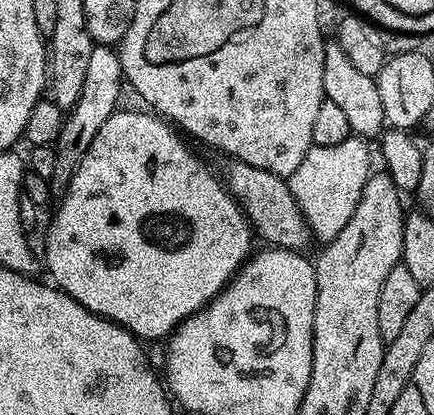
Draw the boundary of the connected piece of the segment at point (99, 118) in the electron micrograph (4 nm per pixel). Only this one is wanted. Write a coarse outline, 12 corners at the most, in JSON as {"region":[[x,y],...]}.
{"region":[[97,44],[55,145],[50,193],[69,191],[123,88],[118,49]]}

